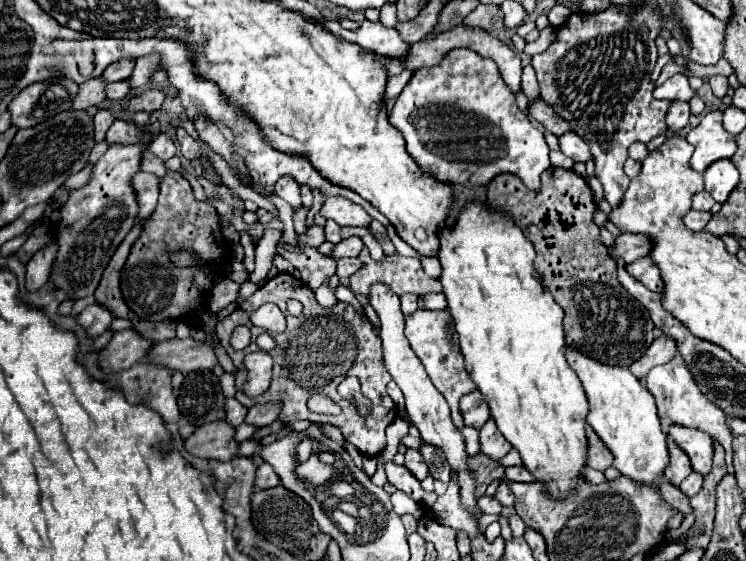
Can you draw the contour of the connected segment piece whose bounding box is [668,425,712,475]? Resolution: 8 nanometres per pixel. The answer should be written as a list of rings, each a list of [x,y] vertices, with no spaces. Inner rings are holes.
[[[670,425],[668,435],[686,451],[692,461],[692,469],[706,475],[712,467],[712,437],[706,431]]]

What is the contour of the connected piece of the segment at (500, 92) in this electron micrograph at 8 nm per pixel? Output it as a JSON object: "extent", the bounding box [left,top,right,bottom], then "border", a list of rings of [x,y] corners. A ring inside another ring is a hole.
{"extent":[390,49,550,191],"border":[[[452,49],[436,67],[414,71],[394,103],[390,123],[404,135],[406,149],[422,171],[440,181],[474,187],[498,173],[514,173],[536,191],[542,171],[550,167],[542,131],[518,109],[496,63],[470,49]]]}

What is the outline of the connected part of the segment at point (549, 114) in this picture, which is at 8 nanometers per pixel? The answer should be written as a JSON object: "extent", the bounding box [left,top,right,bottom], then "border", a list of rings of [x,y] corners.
{"extent":[528,97,570,135],"border":[[[536,97],[534,101],[530,101],[528,111],[530,111],[530,117],[534,117],[544,129],[548,129],[554,135],[562,135],[564,131],[570,131],[568,121],[556,115],[556,111],[552,111],[552,107],[548,107],[548,103],[544,103],[542,97]]]}

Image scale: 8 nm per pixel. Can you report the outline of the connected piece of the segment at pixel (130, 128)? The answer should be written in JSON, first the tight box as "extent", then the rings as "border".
{"extent":[106,119,140,143],"border":[[[116,119],[106,133],[106,139],[108,143],[136,143],[140,139],[138,133],[140,129],[134,123],[126,119]]]}

